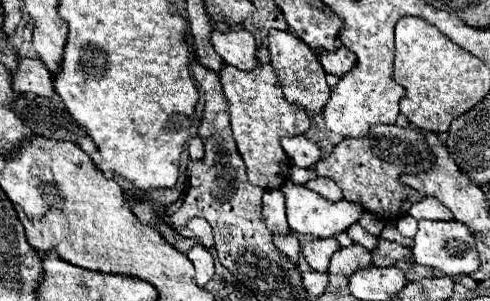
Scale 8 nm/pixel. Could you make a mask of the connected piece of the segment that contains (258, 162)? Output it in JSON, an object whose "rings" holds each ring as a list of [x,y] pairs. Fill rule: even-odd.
{"rings":[[[258,63],[252,71],[240,71],[238,67],[224,65],[220,71],[220,81],[230,103],[232,135],[248,167],[250,183],[264,189],[282,187],[290,173],[290,161],[280,147],[280,139],[306,133],[310,129],[310,115],[300,105],[292,105],[284,99],[282,89],[278,87],[278,77],[274,75],[270,63]]]}

